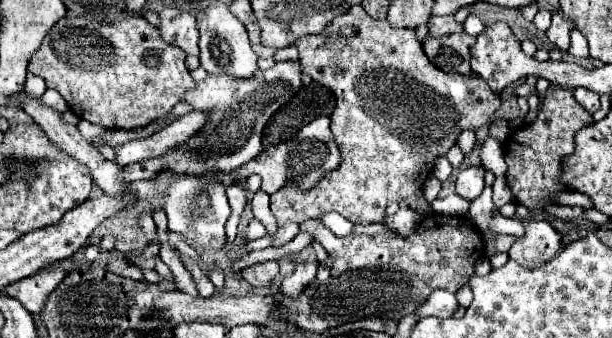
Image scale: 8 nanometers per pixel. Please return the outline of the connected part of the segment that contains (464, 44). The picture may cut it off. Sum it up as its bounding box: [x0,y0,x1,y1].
[423,32,475,74]

